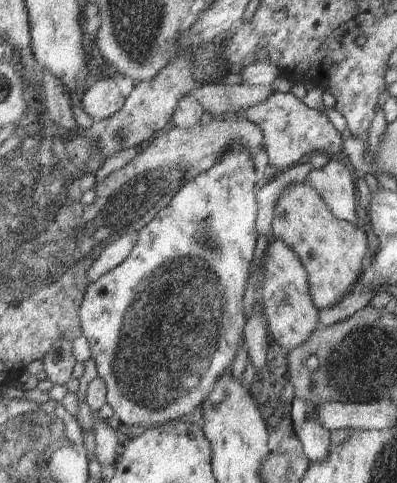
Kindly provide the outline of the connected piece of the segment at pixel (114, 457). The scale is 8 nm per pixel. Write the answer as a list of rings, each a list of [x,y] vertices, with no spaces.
[[[101,417],[93,419],[93,433],[95,435],[95,456],[100,464],[116,463],[121,455],[124,440],[119,432],[105,423]]]

